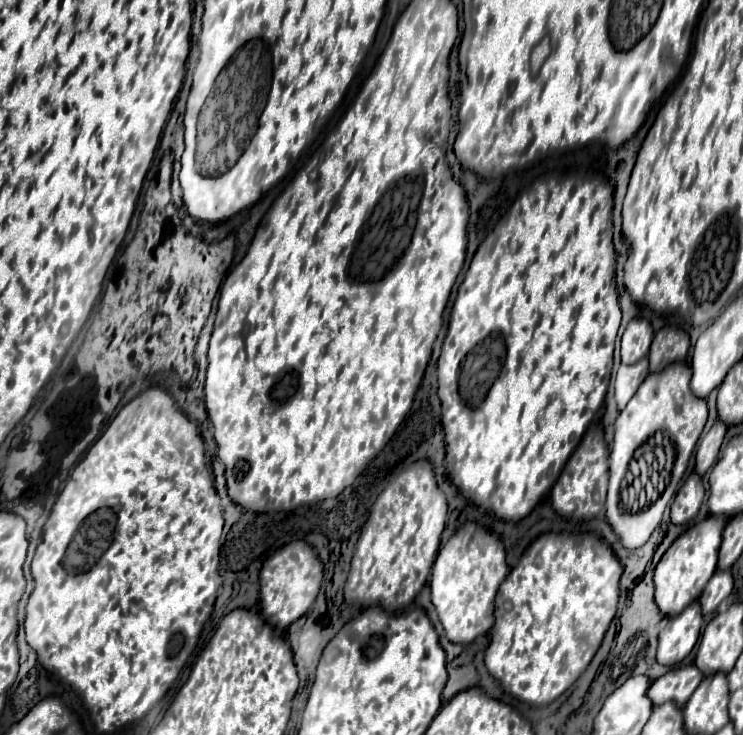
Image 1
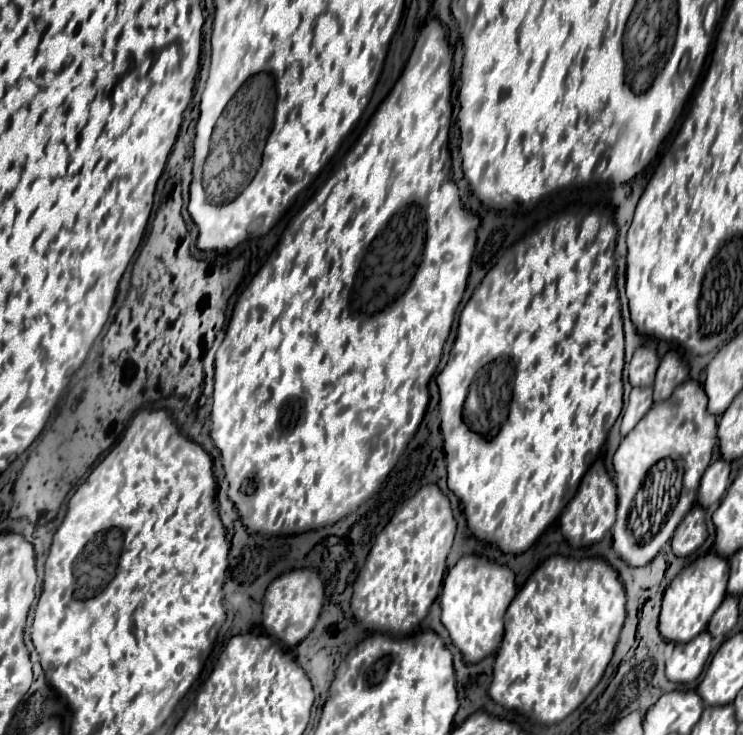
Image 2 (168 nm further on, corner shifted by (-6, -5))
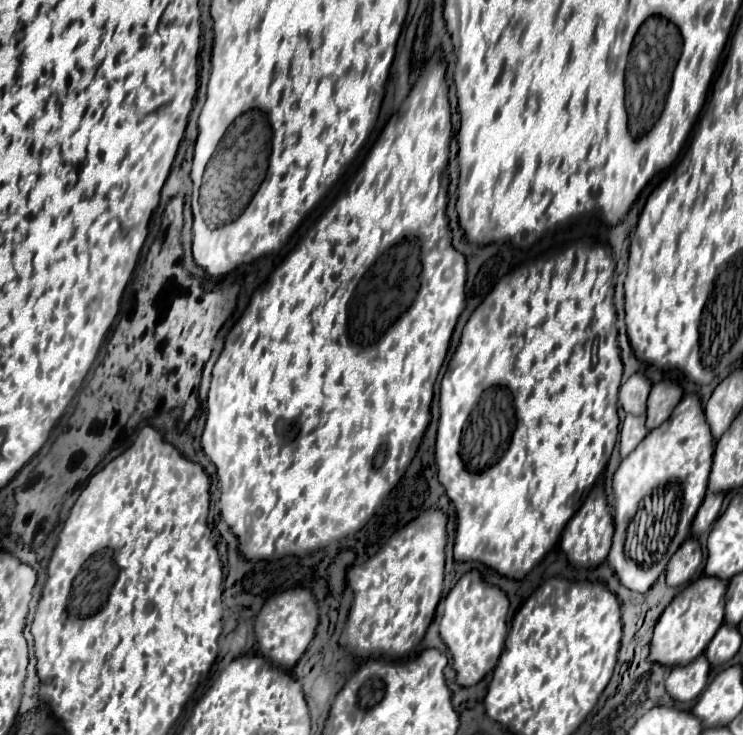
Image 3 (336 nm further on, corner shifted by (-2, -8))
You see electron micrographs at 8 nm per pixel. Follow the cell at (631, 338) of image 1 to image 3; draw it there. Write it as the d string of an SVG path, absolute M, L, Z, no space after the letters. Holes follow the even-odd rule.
M635 372L633 376L629 376L627 382L621 384L621 388L619 388L619 404L629 414L643 414L649 392L651 392L651 380L645 374Z

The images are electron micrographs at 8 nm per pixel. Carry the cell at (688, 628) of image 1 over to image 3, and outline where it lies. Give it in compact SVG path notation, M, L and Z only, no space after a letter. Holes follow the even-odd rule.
M701 654L685 666L673 666L673 670L665 680L667 692L671 694L673 700L689 702L697 698L701 690L707 686L707 676L709 676L709 662L705 654Z

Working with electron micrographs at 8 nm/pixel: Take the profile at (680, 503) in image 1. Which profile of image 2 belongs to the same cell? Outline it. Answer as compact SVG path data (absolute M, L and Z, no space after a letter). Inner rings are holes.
M695 505L673 535L673 545L671 545L673 555L675 557L689 557L691 553L695 553L703 545L705 537L707 537L705 509Z

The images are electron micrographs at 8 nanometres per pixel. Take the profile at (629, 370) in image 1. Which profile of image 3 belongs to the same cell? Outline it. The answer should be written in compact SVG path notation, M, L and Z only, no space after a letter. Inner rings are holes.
M625 414L619 430L619 452L625 458L645 436L647 436L647 426L645 426L645 414L635 416L635 414Z

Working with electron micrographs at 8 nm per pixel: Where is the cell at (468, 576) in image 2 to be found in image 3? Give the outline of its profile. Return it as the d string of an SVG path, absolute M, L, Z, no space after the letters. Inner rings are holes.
M469 570L443 598L443 606L445 612L439 628L441 638L453 656L453 666L457 670L457 684L473 686L487 672L495 668L499 654L503 650L503 642L507 636L507 610L509 610L507 594L501 588L487 584L477 570Z

